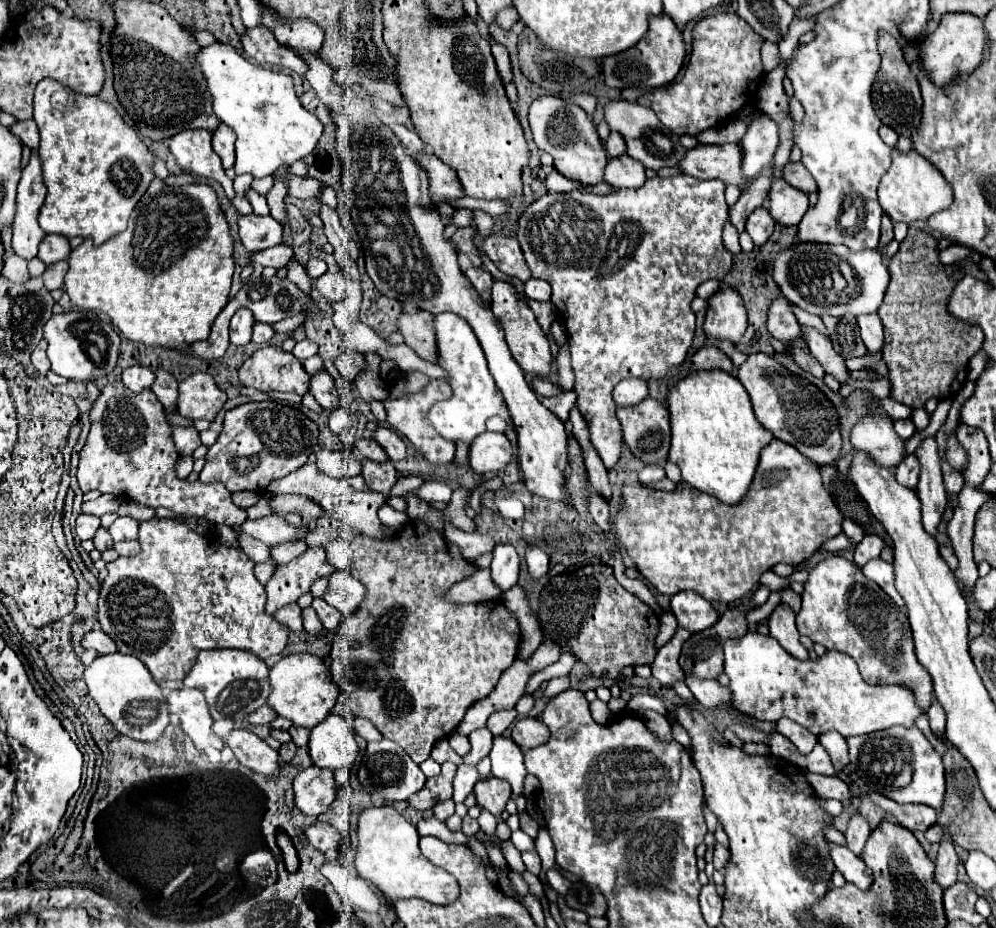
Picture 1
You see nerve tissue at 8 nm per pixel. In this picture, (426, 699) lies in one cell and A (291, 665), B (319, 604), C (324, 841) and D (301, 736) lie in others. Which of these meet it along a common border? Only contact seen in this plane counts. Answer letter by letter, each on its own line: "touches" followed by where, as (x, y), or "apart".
A: touches (331, 677)
B: touches (338, 624)
C: apart
D: apart

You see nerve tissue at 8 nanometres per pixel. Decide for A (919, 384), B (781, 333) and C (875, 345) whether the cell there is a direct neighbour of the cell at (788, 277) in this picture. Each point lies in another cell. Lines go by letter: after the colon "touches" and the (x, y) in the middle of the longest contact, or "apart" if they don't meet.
A: touches (886, 288)
B: touches (786, 298)
C: touches (866, 314)

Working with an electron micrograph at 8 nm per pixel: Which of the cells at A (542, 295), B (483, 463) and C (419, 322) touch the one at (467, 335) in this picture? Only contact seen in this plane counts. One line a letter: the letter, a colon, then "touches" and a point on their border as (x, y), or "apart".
A: apart
B: touches (476, 437)
C: touches (435, 339)

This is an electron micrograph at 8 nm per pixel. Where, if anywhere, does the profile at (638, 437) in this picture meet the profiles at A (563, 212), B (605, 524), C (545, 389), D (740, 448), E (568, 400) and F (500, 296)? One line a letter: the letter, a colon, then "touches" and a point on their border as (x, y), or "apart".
A: touches (620, 424)
B: apart
C: apart
D: touches (669, 428)
E: apart
F: apart

